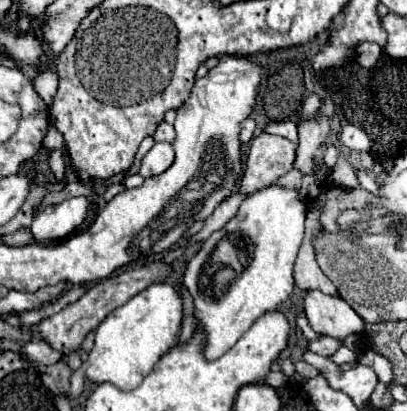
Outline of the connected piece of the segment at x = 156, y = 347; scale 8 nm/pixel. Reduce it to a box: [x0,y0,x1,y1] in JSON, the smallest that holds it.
[83,283,183,391]

